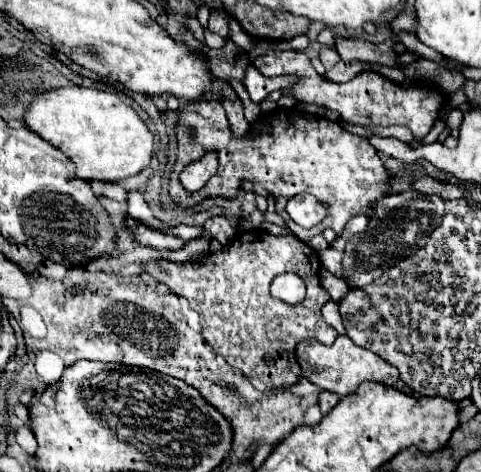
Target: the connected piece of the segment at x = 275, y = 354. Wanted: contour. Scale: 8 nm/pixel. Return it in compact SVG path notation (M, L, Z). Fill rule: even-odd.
M264 230L238 234L228 250L204 256L200 262L174 264L152 260L142 266L142 272L190 302L190 308L200 316L202 336L216 354L224 356L224 360L246 378L260 382L266 388L286 388L296 384L300 378L294 356L298 342L318 340L332 344L338 336L320 314L320 308L330 296L318 280L318 270L320 264L316 262L316 252L308 244L292 234L272 236ZM284 272L294 272L306 282L306 298L300 304L282 304L270 296L274 276Z

